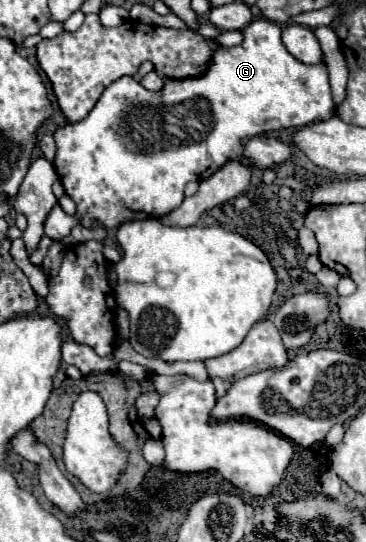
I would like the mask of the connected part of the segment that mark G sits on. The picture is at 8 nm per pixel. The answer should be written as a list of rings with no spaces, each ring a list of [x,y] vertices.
[[[254,20],[248,24],[246,30],[242,30],[244,34],[244,42],[240,46],[234,48],[220,48],[214,52],[206,74],[202,74],[200,78],[186,78],[186,80],[164,80],[164,88],[160,92],[150,92],[146,90],[140,82],[136,82],[134,78],[120,78],[116,82],[112,82],[112,86],[108,86],[102,94],[102,98],[96,102],[96,106],[90,110],[90,114],[76,122],[76,124],[68,124],[64,128],[58,128],[54,132],[56,144],[58,144],[58,152],[56,152],[56,160],[54,160],[54,168],[60,176],[60,182],[66,190],[66,194],[78,204],[78,212],[76,216],[82,218],[82,226],[90,228],[92,220],[98,220],[102,226],[106,228],[118,228],[122,222],[128,220],[146,220],[146,218],[162,218],[168,216],[172,210],[176,210],[182,200],[184,200],[184,186],[190,180],[206,180],[210,178],[220,166],[224,166],[228,160],[242,156],[242,140],[244,138],[252,138],[270,130],[282,130],[282,128],[302,128],[308,126],[312,122],[318,120],[328,120],[330,116],[334,116],[336,106],[332,102],[332,94],[330,94],[330,84],[328,84],[328,70],[324,64],[318,66],[308,66],[302,64],[300,60],[296,60],[284,46],[282,42],[282,26],[276,22],[268,22],[268,20]]]

